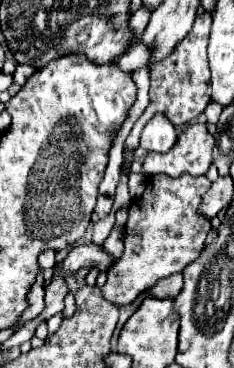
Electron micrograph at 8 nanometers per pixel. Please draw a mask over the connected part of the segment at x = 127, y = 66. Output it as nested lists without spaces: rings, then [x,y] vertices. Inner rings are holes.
[[[136,41],[134,47],[130,47],[130,53],[124,53],[122,57],[118,57],[118,63],[124,67],[124,71],[132,73],[140,67],[146,67],[146,63],[150,61],[150,47],[144,41]]]

